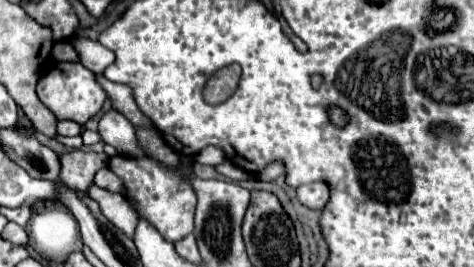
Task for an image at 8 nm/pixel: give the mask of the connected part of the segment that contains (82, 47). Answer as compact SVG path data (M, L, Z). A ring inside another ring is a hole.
M76 36L70 42L76 48L76 52L80 56L80 62L94 74L102 74L104 68L114 62L114 54L108 48L104 48L100 42L96 42L96 40Z

